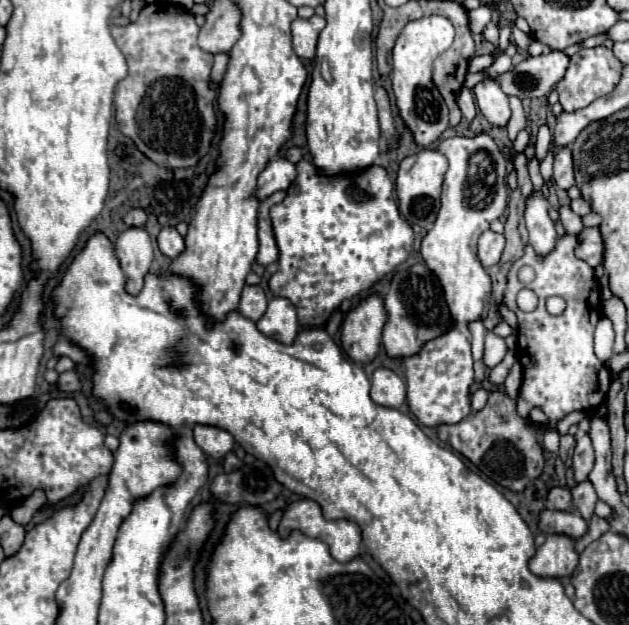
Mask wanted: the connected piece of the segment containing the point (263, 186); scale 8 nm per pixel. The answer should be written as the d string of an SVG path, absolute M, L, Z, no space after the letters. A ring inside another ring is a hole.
M274 157L264 171L258 175L258 183L256 183L256 191L254 195L262 201L268 195L276 193L276 191L286 191L290 187L290 183L296 177L296 167L294 163L290 163L284 157Z

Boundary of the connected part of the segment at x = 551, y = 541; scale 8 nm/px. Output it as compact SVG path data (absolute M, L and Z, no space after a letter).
M548 535L544 545L530 559L530 571L540 577L568 577L578 565L574 539L568 535Z

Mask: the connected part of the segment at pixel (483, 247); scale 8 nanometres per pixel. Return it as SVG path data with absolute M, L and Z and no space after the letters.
M484 231L478 239L478 257L484 267L492 267L500 261L504 249L504 235L494 231Z

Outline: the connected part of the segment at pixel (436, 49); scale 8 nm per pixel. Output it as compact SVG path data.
M430 15L408 23L394 47L392 55L392 91L404 125L412 131L414 143L430 147L448 129L448 107L432 81L432 63L444 53L454 39L454 27L446 17Z

